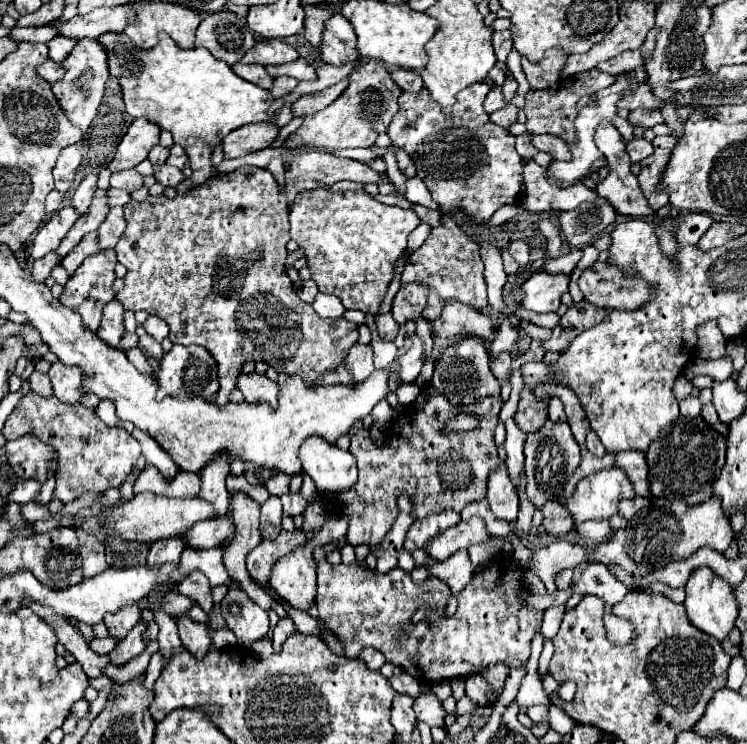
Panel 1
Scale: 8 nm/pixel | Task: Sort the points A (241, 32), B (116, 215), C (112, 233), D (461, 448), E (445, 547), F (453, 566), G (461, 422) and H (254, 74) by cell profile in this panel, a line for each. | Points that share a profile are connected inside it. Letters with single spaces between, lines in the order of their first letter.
A
B C
D
E
F
G
H

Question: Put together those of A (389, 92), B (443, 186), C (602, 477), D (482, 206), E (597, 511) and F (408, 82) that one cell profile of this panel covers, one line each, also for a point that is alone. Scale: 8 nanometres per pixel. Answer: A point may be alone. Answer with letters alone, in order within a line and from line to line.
A
B D
C E
F

